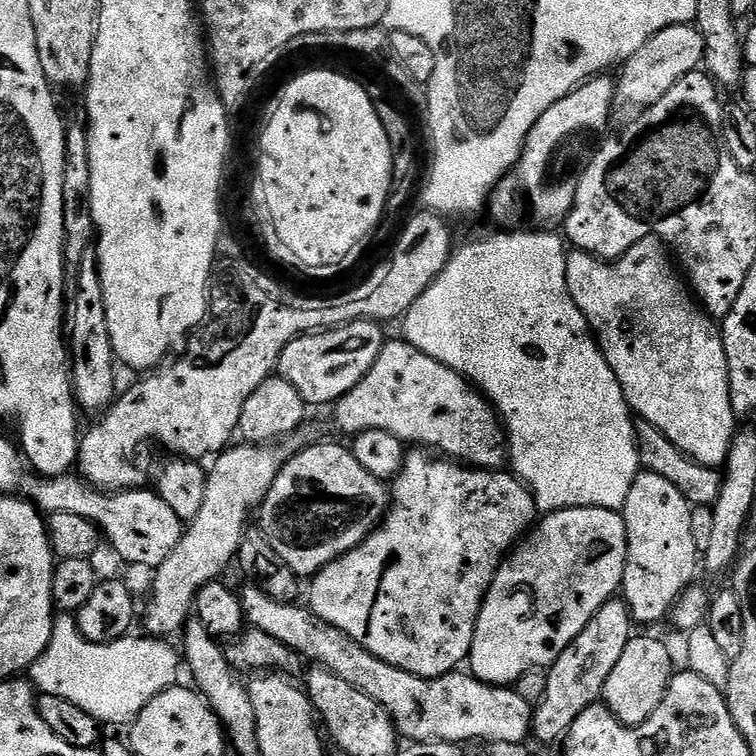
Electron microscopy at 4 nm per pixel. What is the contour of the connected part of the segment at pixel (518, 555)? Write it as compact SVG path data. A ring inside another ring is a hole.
M563 508L561 512L549 512L543 517L513 547L512 551L505 556L500 568L494 574L494 582L488 588L486 598L480 607L478 622L474 630L474 642L472 643L472 655L470 657L471 675L478 677L487 684L502 684L505 686L515 685L518 678L526 674L531 668L548 668L582 634L582 630L594 618L594 614L602 607L607 600L617 595L618 589L624 583L624 567L626 566L626 554L628 553L628 535L626 534L626 522L623 515L615 508Z

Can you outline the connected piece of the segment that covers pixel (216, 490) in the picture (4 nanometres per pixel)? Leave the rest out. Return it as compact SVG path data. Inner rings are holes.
M293 434L282 446L238 444L226 448L208 468L206 494L198 514L187 525L184 537L174 546L170 558L154 569L152 597L148 600L148 613L143 613L142 624L148 627L152 638L172 638L187 625L194 612L196 595L207 584L219 581L228 563L237 559L251 512L263 503L276 475L288 463L290 454L301 451L299 435Z

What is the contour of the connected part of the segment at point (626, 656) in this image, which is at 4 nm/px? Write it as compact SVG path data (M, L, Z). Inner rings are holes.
M636 634L626 650L622 650L622 658L618 658L610 678L606 678L602 702L623 724L636 728L645 724L654 710L662 706L662 698L669 696L673 684L672 656L667 646L652 636Z

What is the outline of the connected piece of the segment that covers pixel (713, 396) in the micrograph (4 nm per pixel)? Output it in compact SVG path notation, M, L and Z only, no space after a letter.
M647 236L645 240L633 246L625 256L611 262L600 260L597 256L592 256L588 252L581 252L579 250L569 251L567 257L566 282L568 283L570 294L574 298L578 310L582 310L582 314L588 320L588 326L592 329L602 350L602 354L610 366L610 370L614 370L614 374L624 391L624 397L626 398L629 409L639 419L654 425L662 435L670 438L670 442L674 442L674 446L678 446L678 450L682 450L686 456L692 457L699 464L707 464L709 466L723 465L724 461L728 458L728 451L732 445L732 437L738 431L738 417L736 411L732 409L732 403L730 402L730 386L728 385L728 367L726 366L726 354L724 353L724 337L721 329L718 327L717 321L709 316L703 307L690 295L685 281L681 279L677 269L674 267L674 260L670 255L669 249L661 241L657 240L656 237Z

